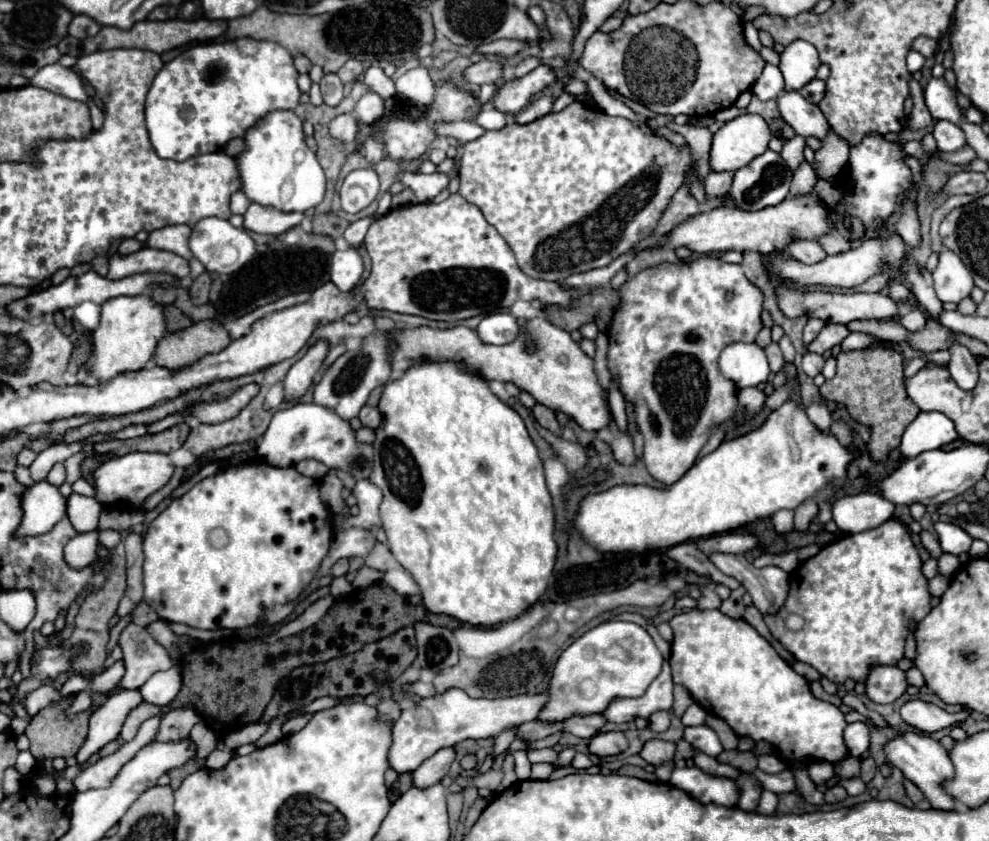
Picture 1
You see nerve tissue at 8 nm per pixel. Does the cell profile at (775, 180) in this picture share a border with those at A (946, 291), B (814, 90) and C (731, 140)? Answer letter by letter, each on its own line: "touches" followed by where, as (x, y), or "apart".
A: apart
B: apart
C: touches (749, 161)

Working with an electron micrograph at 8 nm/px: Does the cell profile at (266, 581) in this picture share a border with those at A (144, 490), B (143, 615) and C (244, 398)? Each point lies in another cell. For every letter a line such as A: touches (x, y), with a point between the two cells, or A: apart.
A: apart
B: touches (152, 609)
C: apart

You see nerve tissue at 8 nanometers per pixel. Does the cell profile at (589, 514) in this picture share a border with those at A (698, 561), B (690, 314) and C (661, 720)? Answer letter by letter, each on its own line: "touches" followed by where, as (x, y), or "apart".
A: touches (680, 543)
B: touches (682, 476)
C: apart

